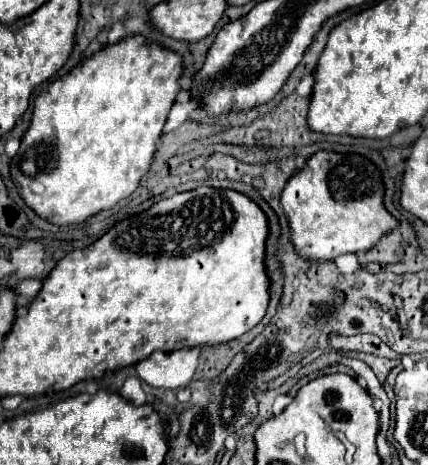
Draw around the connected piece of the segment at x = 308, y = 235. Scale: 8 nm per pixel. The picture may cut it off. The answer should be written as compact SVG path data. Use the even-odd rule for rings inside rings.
M317 151L307 161L307 165L287 181L287 187L283 189L281 195L281 205L287 213L291 239L297 253L305 259L335 259L337 255L345 253L369 251L381 241L385 233L399 227L399 221L385 209L383 197L385 197L383 173L371 159L357 153L341 155L335 151Z

